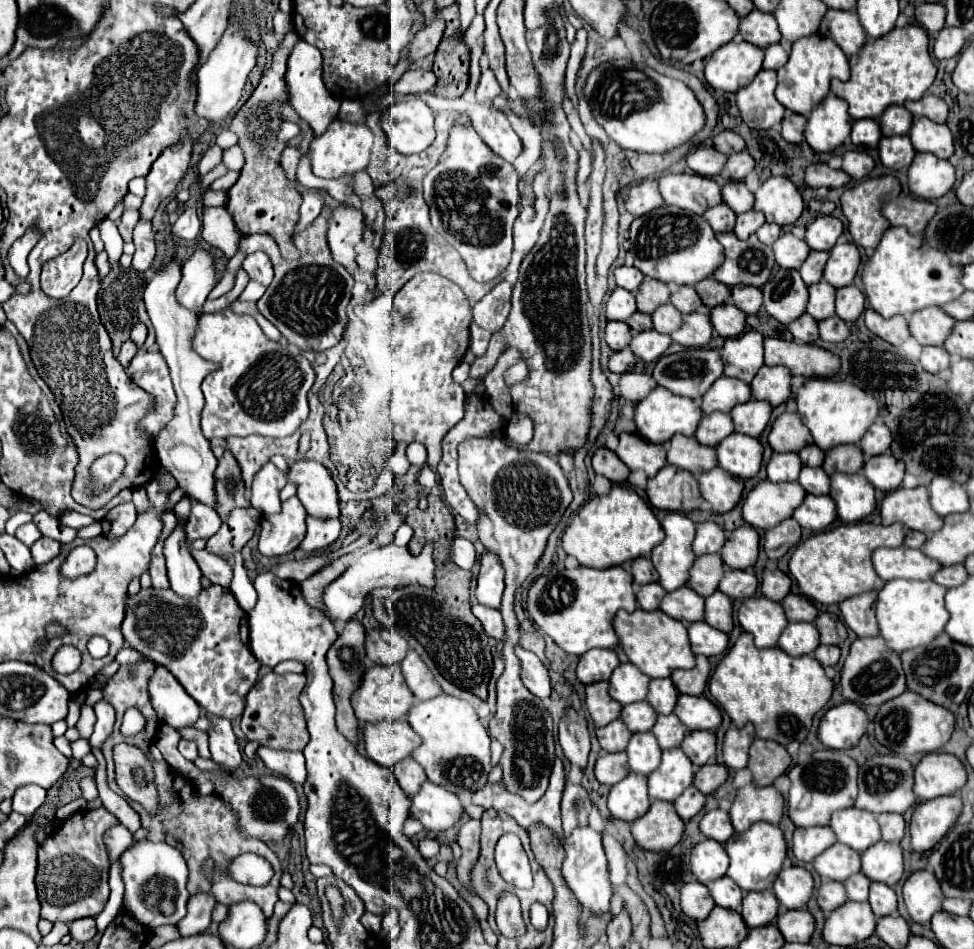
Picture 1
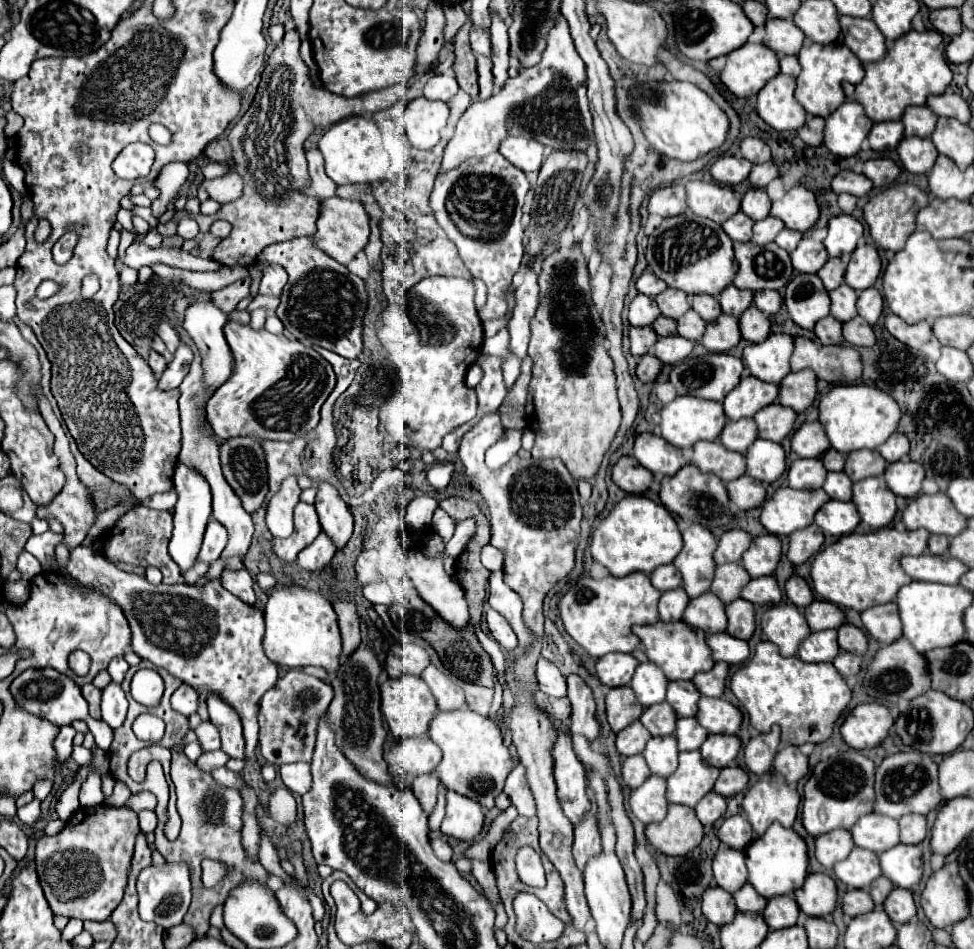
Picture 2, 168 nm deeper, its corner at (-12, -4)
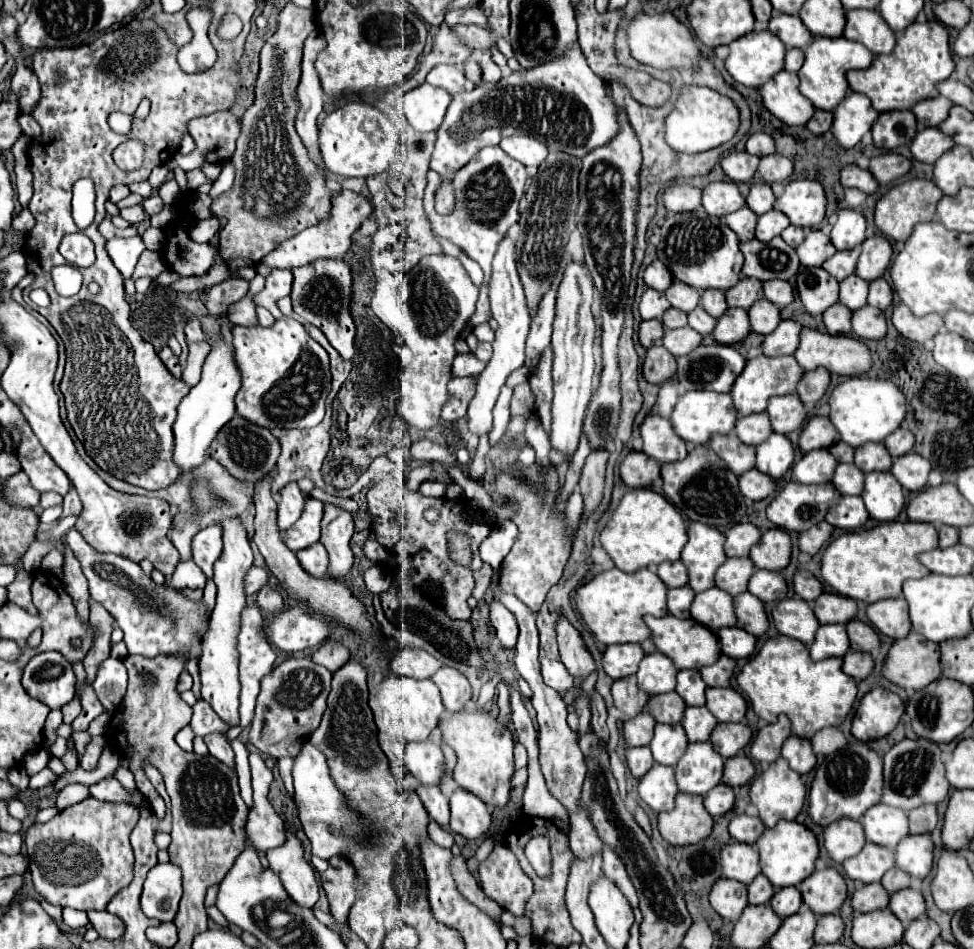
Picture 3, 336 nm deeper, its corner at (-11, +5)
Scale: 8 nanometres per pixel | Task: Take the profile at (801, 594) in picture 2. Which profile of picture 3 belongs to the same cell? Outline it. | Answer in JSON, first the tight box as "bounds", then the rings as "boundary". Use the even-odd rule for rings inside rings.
{"bounds":[793,571,823,603],"boundary":[[[797,571],[797,573],[793,575],[793,589],[795,589],[795,593],[797,593],[801,599],[805,599],[807,603],[815,601],[815,599],[823,593],[821,583],[819,583],[809,571]]]}

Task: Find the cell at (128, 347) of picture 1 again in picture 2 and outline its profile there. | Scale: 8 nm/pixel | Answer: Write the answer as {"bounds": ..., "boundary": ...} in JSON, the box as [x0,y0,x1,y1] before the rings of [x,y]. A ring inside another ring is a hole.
{"bounds":[148,352,168,378],"boundary":[[[150,352],[148,364],[150,364],[150,368],[154,370],[154,374],[156,374],[158,378],[162,376],[162,372],[164,372],[164,370],[166,370],[166,366],[168,366],[168,362],[164,360],[164,356],[160,356],[158,352]]]}

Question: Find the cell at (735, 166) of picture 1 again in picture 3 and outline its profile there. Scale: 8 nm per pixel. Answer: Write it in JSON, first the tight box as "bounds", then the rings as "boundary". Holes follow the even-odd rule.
{"bounds":[759,155,793,183],"boundary":[[[767,155],[767,157],[761,157],[759,161],[759,175],[765,183],[775,183],[775,181],[787,181],[789,175],[793,173],[793,163],[783,157],[783,155]]]}

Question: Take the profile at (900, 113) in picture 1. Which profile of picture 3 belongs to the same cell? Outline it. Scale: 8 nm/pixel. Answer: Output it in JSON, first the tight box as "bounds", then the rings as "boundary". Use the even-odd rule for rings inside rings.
{"bounds":[911,97,953,129],"boundary":[[[933,97],[919,101],[919,105],[913,105],[911,111],[917,117],[919,129],[925,129],[925,127],[937,127],[941,121],[945,121],[951,107],[953,103],[949,103],[949,99]]]}

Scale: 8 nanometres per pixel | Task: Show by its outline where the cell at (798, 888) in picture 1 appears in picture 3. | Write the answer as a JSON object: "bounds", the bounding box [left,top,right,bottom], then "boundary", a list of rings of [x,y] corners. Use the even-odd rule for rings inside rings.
{"bounds":[797,869,847,913],"boundary":[[[835,869],[813,871],[809,879],[803,879],[797,885],[797,889],[815,913],[837,913],[847,897],[845,879]]]}

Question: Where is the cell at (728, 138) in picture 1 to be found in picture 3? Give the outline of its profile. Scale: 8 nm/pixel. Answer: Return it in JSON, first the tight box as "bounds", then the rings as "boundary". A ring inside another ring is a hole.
{"bounds":[747,133,775,157],"boundary":[[[753,133],[753,135],[747,139],[747,151],[749,151],[751,155],[765,157],[765,155],[775,153],[775,143],[773,143],[773,139],[771,139],[767,133]]]}

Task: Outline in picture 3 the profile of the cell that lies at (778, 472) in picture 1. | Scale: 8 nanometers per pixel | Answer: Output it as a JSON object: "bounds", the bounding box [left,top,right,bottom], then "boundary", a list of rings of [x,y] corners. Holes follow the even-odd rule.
{"bounds":[793,449,837,483],"boundary":[[[817,449],[805,453],[793,465],[793,479],[799,483],[827,483],[833,477],[837,461],[827,449]]]}

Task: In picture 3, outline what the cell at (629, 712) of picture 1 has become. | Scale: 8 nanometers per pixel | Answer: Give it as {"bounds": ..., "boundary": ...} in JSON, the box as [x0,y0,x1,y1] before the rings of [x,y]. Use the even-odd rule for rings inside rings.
{"bounds":[647,691,685,723],"boundary":[[[675,691],[667,695],[653,695],[647,701],[647,711],[657,723],[679,723],[685,707],[685,701],[681,701],[681,697],[677,697]]]}

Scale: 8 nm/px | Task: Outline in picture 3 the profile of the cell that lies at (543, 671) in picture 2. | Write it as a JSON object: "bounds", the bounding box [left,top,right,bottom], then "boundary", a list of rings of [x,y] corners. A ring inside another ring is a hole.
{"bounds":[541,657,575,691],"boundary":[[[541,657],[541,673],[543,673],[543,679],[549,687],[553,687],[555,691],[569,691],[575,683],[573,683],[573,677],[567,673],[565,665],[561,661],[553,661],[549,657]]]}

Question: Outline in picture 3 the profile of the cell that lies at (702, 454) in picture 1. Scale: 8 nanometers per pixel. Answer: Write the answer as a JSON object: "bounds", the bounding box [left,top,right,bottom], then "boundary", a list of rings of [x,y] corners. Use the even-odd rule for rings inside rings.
{"bounds":[709,433,755,477],"boundary":[[[735,433],[711,435],[709,447],[727,463],[733,473],[737,473],[737,477],[755,467],[755,447],[737,441]]]}

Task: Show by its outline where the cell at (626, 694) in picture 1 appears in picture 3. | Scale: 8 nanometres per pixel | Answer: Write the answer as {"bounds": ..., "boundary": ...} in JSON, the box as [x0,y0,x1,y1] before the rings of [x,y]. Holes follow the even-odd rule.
{"bounds":[637,651,677,695],"boundary":[[[655,651],[651,655],[645,655],[643,661],[639,663],[637,683],[639,683],[639,689],[649,695],[669,693],[675,689],[675,675],[677,675],[677,669],[669,661],[669,657]]]}

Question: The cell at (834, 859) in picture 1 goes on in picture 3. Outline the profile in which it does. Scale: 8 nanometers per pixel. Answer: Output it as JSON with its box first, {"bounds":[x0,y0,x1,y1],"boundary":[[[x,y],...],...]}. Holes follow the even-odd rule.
{"bounds":[843,843,893,883],"boundary":[[[865,843],[861,853],[843,861],[849,879],[857,883],[881,881],[883,873],[893,867],[893,851],[875,843]]]}

